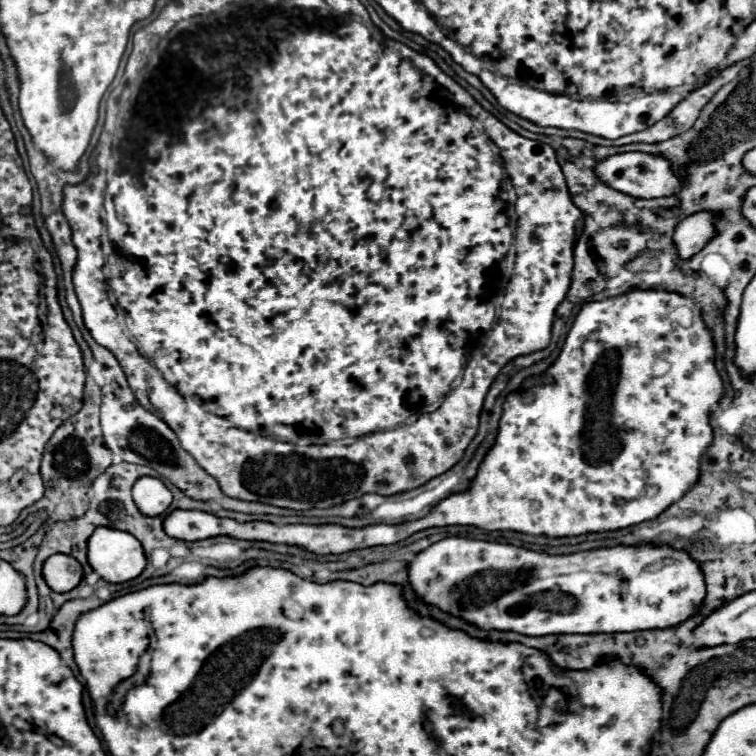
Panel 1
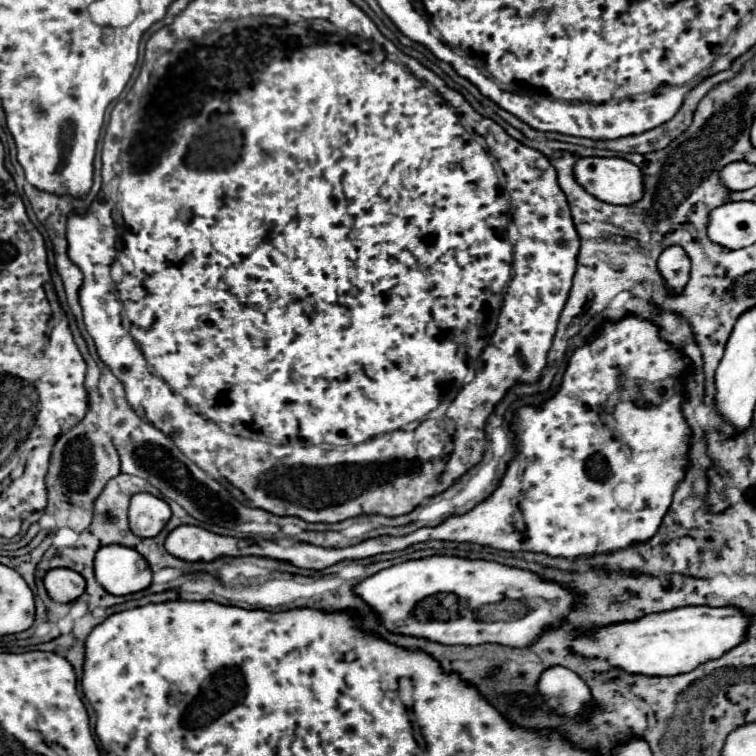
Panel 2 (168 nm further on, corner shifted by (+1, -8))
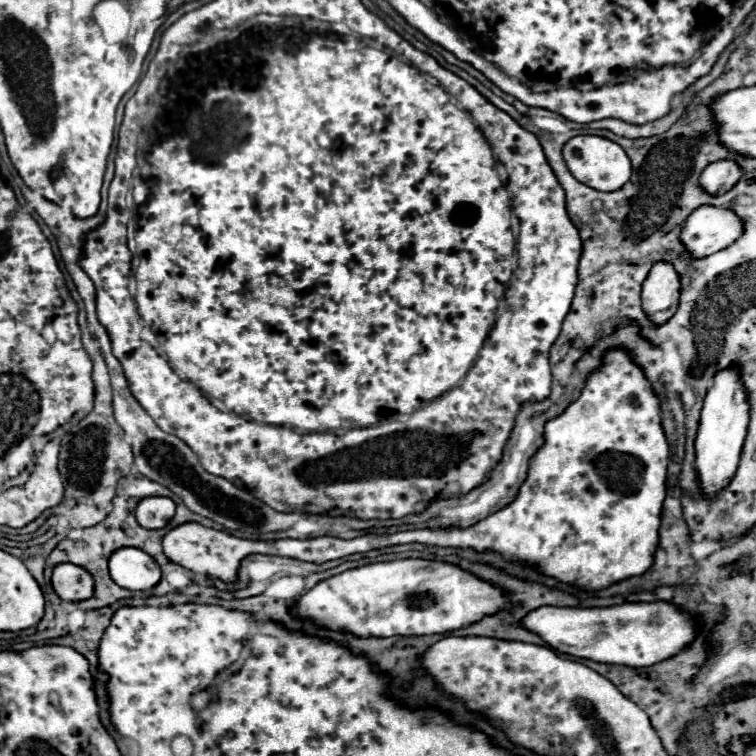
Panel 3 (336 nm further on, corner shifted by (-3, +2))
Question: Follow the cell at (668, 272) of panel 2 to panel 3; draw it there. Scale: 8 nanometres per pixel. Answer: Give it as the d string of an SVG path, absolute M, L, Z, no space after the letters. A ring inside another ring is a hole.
M656 262L642 286L644 312L656 322L666 322L678 308L680 276L670 262Z

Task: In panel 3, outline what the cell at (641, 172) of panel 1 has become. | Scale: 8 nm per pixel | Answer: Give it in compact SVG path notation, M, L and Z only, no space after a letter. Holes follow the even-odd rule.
M576 136L566 142L562 154L564 154L564 160L566 160L570 172L574 174L574 178L594 190L600 190L600 192L614 192L614 190L622 188L632 176L630 158L616 142L612 142L608 138Z

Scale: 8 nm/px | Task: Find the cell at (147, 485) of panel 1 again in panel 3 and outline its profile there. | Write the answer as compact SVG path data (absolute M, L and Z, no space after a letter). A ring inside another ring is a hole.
M146 496L146 500L138 502L136 520L142 528L158 530L168 524L168 520L174 516L174 512L176 512L176 504L170 498Z

